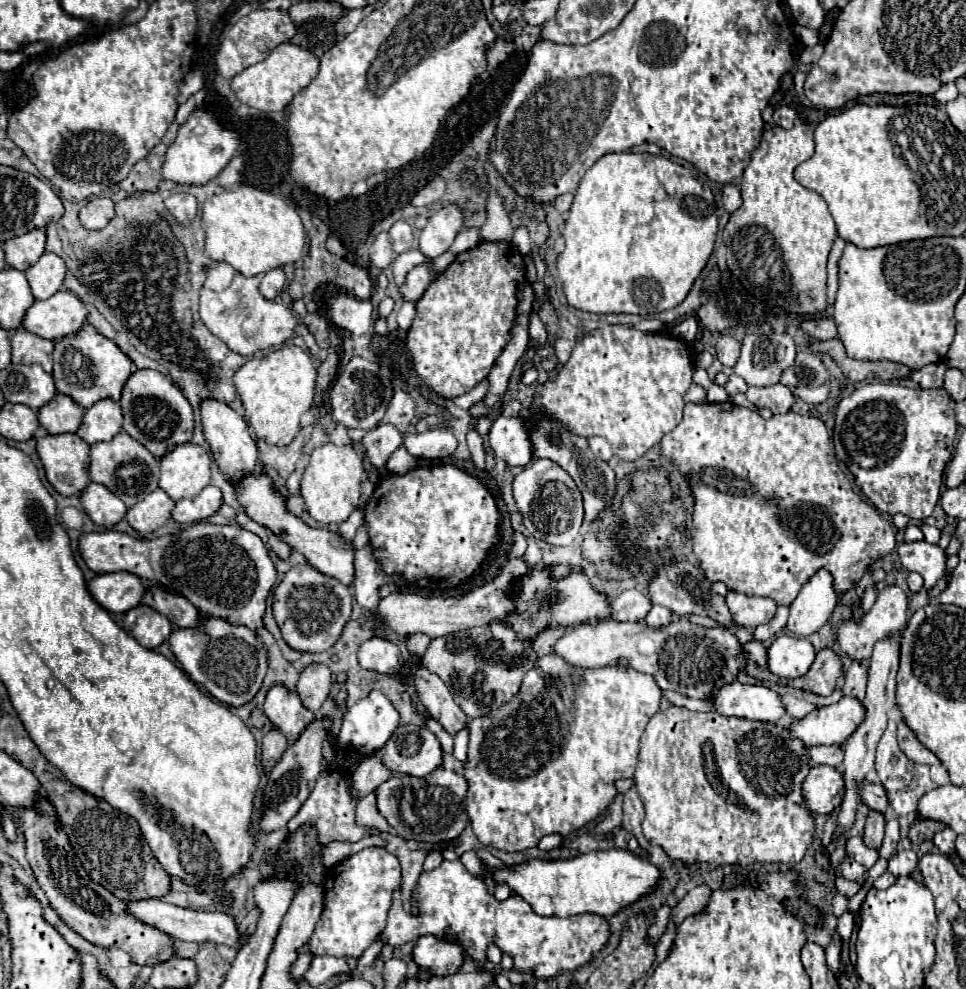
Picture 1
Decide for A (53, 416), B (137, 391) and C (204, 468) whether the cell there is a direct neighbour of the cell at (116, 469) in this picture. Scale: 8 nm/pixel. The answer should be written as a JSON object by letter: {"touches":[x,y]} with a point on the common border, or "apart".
{"A":"apart","B":{"touches":[141,444]},"C":{"touches":[159,473]}}

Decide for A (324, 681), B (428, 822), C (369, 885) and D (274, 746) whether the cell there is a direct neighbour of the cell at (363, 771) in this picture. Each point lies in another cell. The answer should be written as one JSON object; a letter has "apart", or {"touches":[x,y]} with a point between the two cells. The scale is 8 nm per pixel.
{"A":"apart","B":{"touches":[383,782]},"C":"apart","D":"apart"}

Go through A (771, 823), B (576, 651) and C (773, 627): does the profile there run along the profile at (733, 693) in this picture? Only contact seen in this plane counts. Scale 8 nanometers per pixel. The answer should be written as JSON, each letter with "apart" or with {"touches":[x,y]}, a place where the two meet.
{"A":{"touches":[746,718]},"B":{"touches":[721,688]},"C":"apart"}

